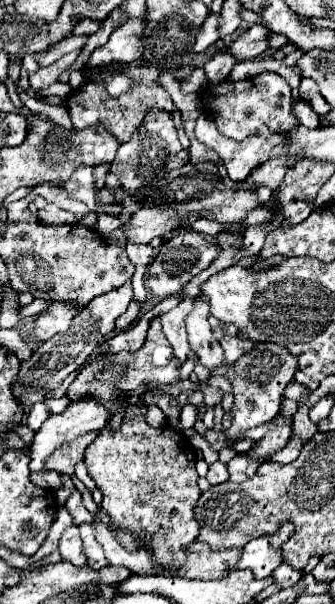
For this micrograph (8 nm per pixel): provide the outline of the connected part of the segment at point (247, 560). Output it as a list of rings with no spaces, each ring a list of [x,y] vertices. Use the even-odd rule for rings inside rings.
[[[291,521],[283,523],[277,533],[271,537],[271,535],[263,535],[263,537],[257,537],[253,541],[249,541],[245,547],[243,547],[243,553],[241,553],[241,559],[237,561],[237,569],[251,569],[257,579],[263,579],[263,577],[269,577],[281,563],[283,563],[283,557],[281,557],[281,545],[285,541],[289,541],[289,537],[293,535],[295,527]]]

